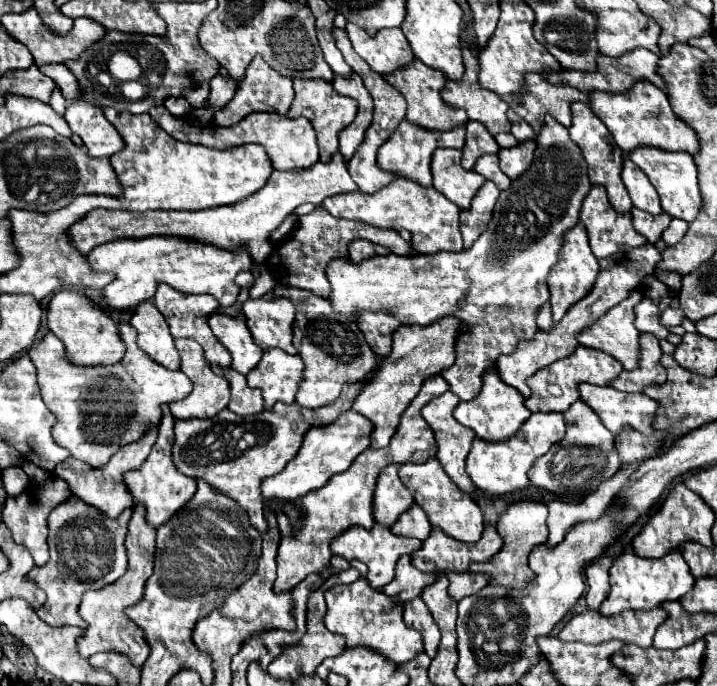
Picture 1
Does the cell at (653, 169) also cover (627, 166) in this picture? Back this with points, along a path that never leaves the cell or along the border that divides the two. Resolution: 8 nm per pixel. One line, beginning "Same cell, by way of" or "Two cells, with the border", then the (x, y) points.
Two cells, with the border (629, 155), (629, 158), (640, 167), (641, 172), (644, 172), (644, 175), (652, 183), (653, 188), (656, 189), (663, 212)

